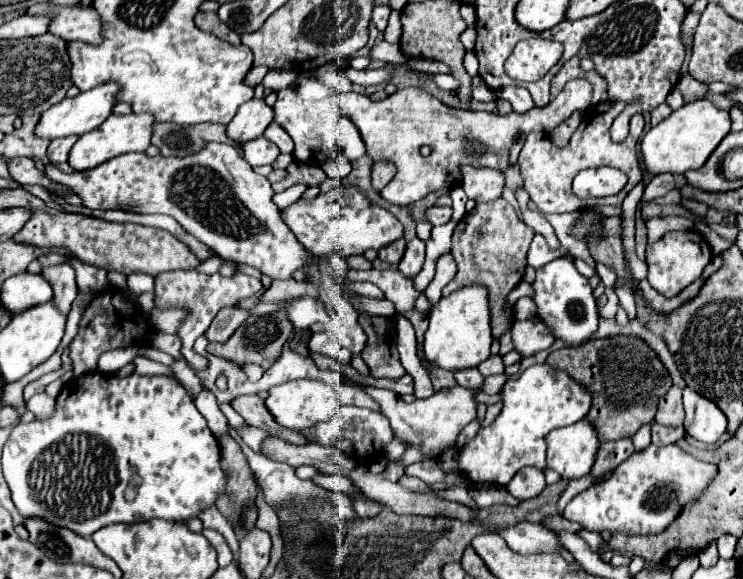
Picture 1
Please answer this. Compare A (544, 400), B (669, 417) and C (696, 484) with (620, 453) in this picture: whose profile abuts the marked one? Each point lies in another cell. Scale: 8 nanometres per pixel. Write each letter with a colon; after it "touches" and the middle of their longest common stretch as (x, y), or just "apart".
A: apart
B: apart
C: touches (622, 462)

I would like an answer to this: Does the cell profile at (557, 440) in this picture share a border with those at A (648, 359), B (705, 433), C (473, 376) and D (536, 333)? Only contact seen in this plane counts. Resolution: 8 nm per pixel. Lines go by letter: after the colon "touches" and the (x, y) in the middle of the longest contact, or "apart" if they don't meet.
A: touches (594, 430)
B: apart
C: apart
D: apart

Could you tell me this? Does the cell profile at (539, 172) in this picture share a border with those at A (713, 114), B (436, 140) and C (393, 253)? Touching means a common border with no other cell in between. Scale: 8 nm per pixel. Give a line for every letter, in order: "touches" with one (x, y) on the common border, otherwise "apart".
A: touches (638, 153)
B: touches (537, 131)
C: apart

